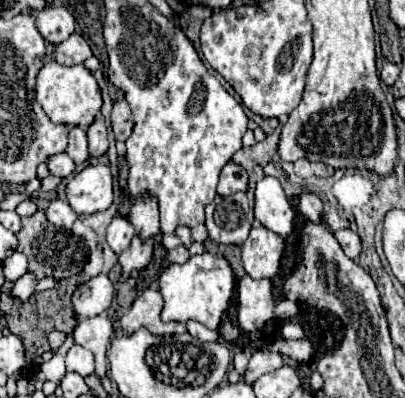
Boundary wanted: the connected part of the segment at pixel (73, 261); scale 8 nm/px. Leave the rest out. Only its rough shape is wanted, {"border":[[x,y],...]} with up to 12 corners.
{"border":[[44,210],[22,218],[16,250],[36,280],[80,274],[88,248]]}

